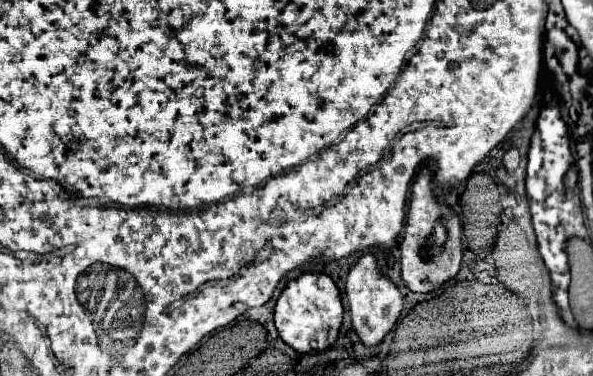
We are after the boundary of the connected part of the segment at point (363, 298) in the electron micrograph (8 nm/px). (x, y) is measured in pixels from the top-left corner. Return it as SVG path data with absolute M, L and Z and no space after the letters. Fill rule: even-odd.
M363 254L349 270L345 280L345 294L349 300L349 312L353 328L357 330L359 338L365 346L375 346L383 340L383 336L395 326L401 310L403 310L403 296L399 288L381 272L375 254Z

